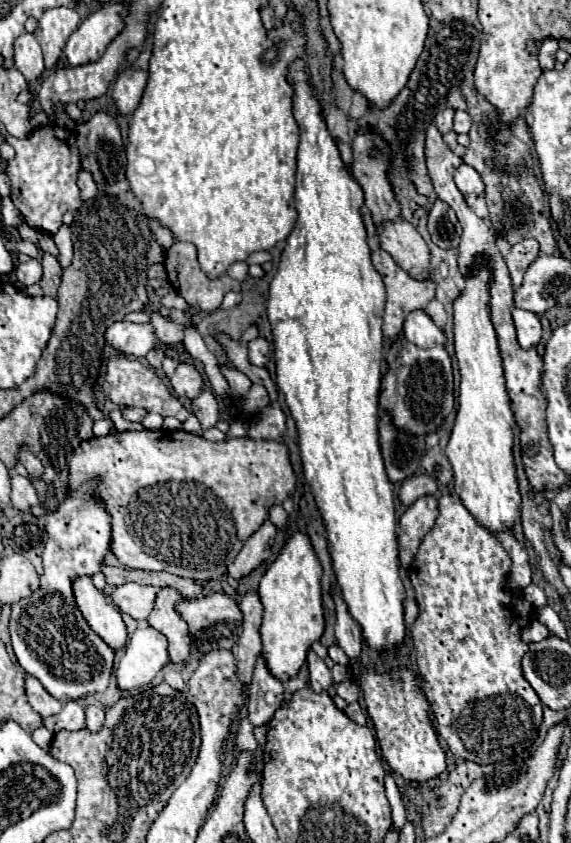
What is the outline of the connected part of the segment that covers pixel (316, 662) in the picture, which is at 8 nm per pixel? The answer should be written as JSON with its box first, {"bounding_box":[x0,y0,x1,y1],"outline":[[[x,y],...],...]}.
{"bounding_box":[308,650,332,692],"outline":[[[312,650],[308,652],[308,666],[310,666],[310,688],[314,692],[328,690],[332,686],[332,674],[324,664],[324,660],[316,656]]]}

